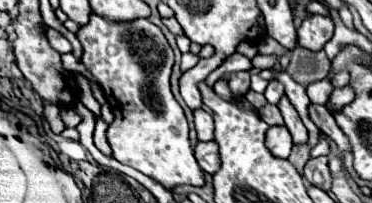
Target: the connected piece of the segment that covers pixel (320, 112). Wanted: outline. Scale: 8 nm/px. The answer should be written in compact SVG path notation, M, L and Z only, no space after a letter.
M309 105L309 117L319 127L319 131L323 131L325 135L329 135L337 143L339 151L349 151L351 149L347 137L343 135L343 131L337 127L333 115L327 113L327 109L323 105Z

